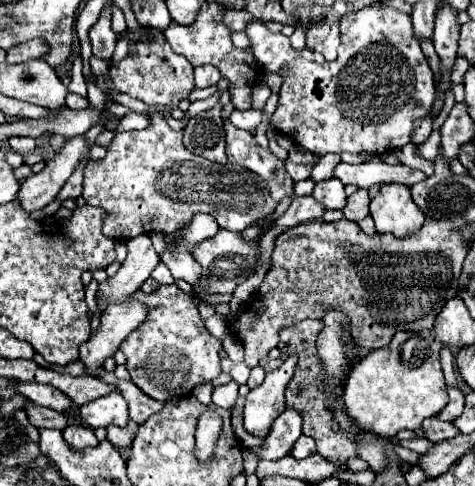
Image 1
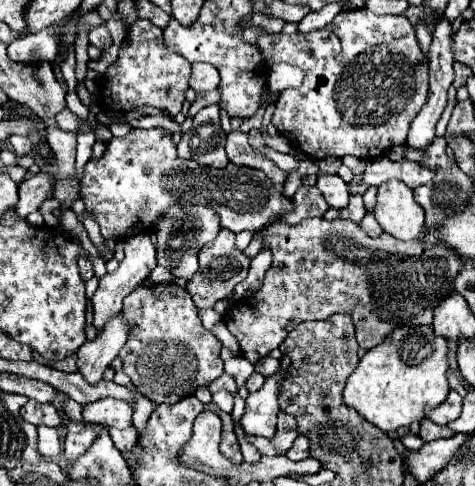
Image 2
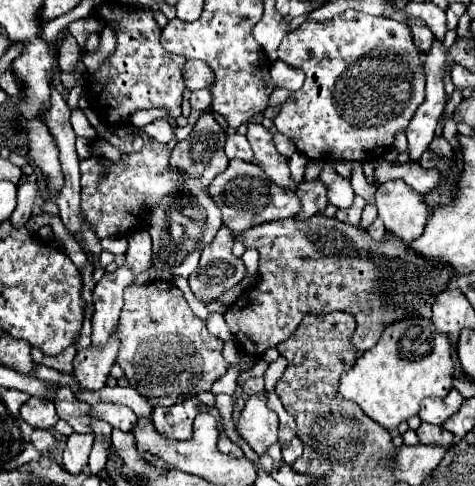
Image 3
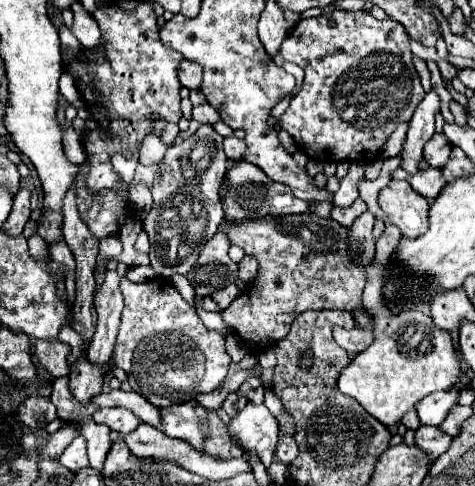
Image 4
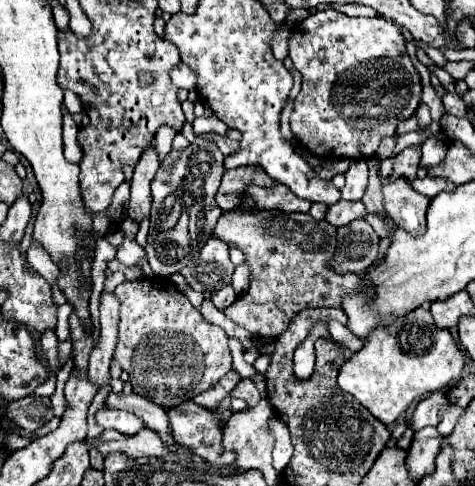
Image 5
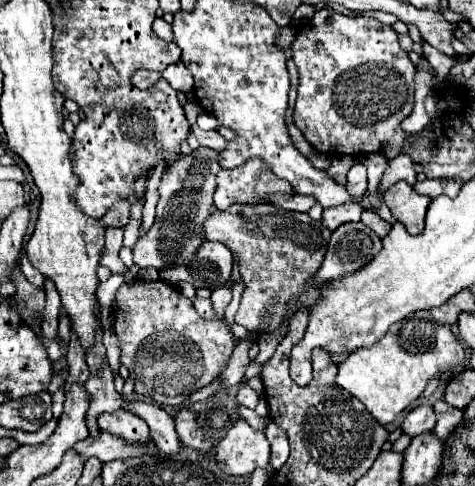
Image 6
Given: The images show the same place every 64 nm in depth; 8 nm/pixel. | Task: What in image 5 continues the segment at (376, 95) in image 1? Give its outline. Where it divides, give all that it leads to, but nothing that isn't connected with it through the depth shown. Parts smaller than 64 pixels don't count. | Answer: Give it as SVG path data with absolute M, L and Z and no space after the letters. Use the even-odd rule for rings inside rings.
M332 8L308 16L290 38L294 66L302 74L302 92L294 100L290 128L312 154L320 158L368 160L386 136L394 136L398 122L414 114L420 102L420 76L406 52L406 40L394 22L384 18L350 18Z

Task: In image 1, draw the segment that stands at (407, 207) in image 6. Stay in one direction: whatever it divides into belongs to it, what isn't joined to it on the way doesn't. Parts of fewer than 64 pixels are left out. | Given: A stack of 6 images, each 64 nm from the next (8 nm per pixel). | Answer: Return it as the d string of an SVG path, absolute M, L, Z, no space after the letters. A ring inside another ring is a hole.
M384 184L370 202L370 214L380 234L394 234L396 238L418 232L424 224L424 212L414 204L410 188L404 184Z

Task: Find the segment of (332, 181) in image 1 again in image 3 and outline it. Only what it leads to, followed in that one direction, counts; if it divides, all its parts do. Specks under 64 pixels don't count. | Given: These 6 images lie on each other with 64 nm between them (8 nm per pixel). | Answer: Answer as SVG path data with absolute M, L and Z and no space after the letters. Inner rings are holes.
M326 164L320 180L326 184L328 188L328 202L334 204L336 208L348 208L354 200L354 192L352 192L352 184L350 178L342 178L338 176L338 172L334 170L334 164Z

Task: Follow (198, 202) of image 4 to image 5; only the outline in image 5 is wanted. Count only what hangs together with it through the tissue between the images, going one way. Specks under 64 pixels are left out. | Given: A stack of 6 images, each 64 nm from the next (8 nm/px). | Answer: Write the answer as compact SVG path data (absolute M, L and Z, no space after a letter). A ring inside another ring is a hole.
M196 136L196 142L182 152L170 150L164 164L158 168L152 180L152 222L144 246L146 260L158 276L170 276L180 272L212 236L214 224L222 214L214 200L222 174L224 154L216 148L214 142L208 142L202 136ZM174 214L192 214L188 220L188 230L194 232L192 236L188 236L188 230L180 228L180 216Z

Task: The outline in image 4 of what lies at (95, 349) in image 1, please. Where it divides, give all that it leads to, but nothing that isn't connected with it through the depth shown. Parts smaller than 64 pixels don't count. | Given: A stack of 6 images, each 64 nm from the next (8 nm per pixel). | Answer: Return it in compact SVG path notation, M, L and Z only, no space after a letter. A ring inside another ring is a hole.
M78 358L76 364L70 366L70 394L82 404L88 406L92 396L98 396L102 390L102 382L110 372L108 366L92 366L88 358Z

